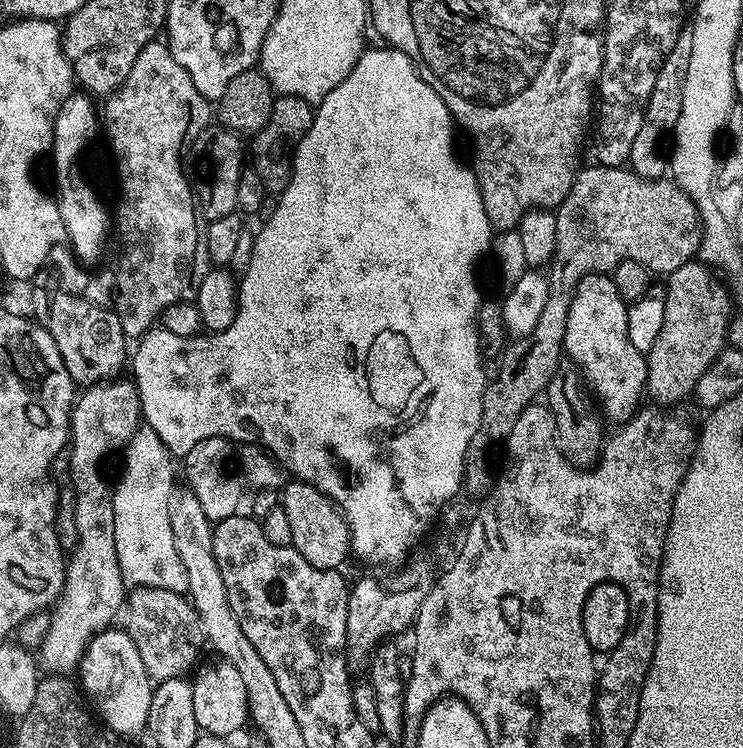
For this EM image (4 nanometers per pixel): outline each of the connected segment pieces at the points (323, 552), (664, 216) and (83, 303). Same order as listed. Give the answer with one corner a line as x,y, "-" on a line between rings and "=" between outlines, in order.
295,478
289,481
289,484
287,481
279,489
278,504
286,510
286,518
290,522
291,547
296,548
298,554
302,554
302,558
306,558
306,562
310,562
310,566
318,570
339,569
339,564
350,556
352,542
344,513
331,498
322,494
322,490
318,490
313,484
=
590,164
590,167
579,169
573,177
570,193
555,211
556,215
556,248
549,263
547,275
546,306
538,317
538,323
530,334
513,339
499,357
500,369
496,377
484,389
482,402
482,422
479,435
485,436
492,444
503,445
518,414
524,407
533,403
536,396
547,389
557,364
561,363
564,352
564,335
566,318
570,314
570,302
576,293
577,282
588,273
609,273
624,260
635,259
647,265
653,273
667,276
682,264
693,259
698,253
703,240
703,223
700,209
685,191
681,190
670,178
659,180
642,179
639,175
624,166
607,167
604,164
=
56,286
53,292
36,292
32,296
32,308
36,311
36,320
48,331
48,340
58,346
58,354
62,354
62,362
77,385
87,386
98,384
109,378
115,377
120,367
125,367
126,357
130,352
130,344
122,330
122,322
118,322
115,311
95,304
84,294
77,294

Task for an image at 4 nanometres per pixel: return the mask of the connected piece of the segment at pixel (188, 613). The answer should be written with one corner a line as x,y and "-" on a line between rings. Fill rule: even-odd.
160,587
133,589
126,602
125,618
124,630
138,647
142,664
153,681
185,677
197,665
204,637
192,603
183,593

